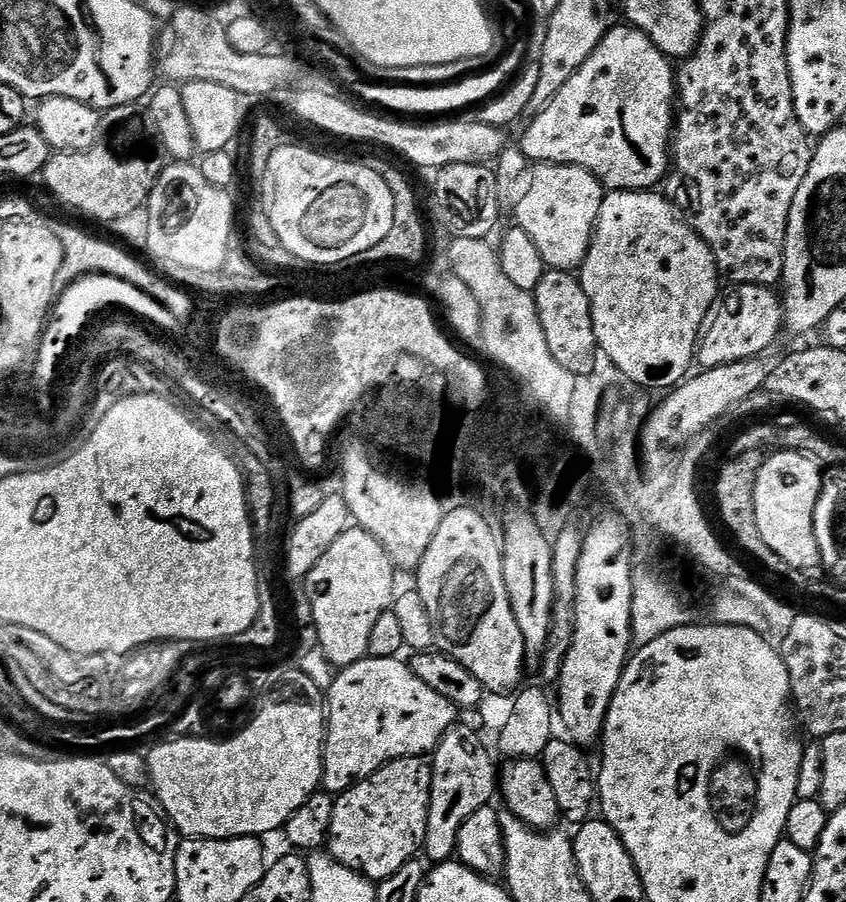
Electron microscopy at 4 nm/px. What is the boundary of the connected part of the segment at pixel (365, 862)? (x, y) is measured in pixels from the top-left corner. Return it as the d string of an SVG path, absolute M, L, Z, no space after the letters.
M403 756L389 764L383 764L377 772L335 797L334 818L330 822L326 845L327 855L373 882L398 874L398 870L402 870L406 862L417 859L418 853L424 847L431 789L432 765L424 756Z

